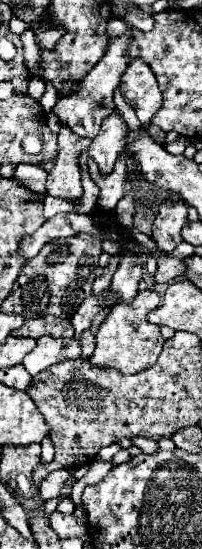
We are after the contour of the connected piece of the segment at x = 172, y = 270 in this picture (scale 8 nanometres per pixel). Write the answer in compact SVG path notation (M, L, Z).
M172 256L158 258L158 270L156 270L156 274L154 274L154 284L172 282L172 280L176 280L178 276L182 278L184 272L186 272L186 266L184 266L182 260L172 258Z

